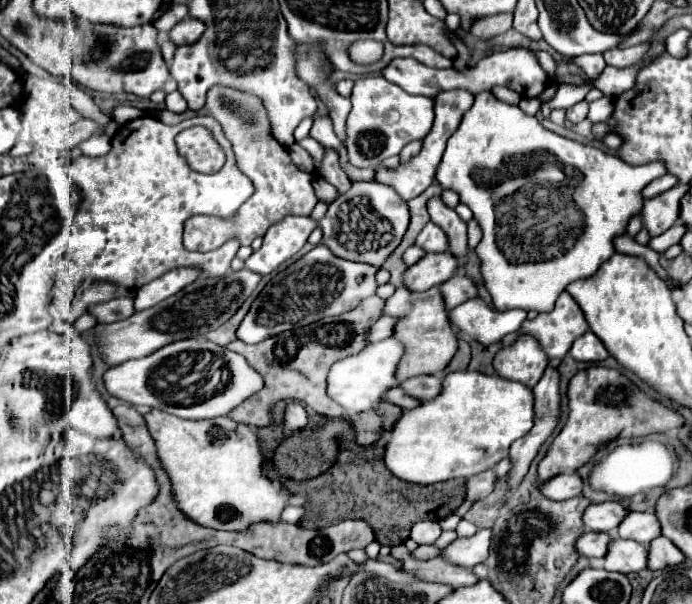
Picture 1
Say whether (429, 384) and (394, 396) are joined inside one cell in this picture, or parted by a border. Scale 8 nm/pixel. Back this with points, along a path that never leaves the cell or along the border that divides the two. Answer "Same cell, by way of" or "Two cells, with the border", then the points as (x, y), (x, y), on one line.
Two cells, with the border (398, 386), (407, 395), (409, 395), (409, 397), (414, 397), (414, 400), (420, 402)

